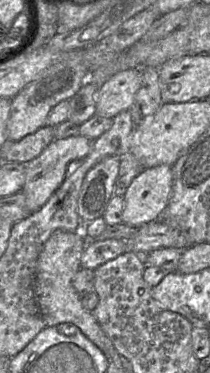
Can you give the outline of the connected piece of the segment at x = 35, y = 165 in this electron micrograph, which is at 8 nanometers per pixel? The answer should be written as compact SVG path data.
M81 135L53 140L42 153L25 165L25 183L20 192L26 199L30 214L39 210L64 181L72 165L83 159L91 150L93 141Z

